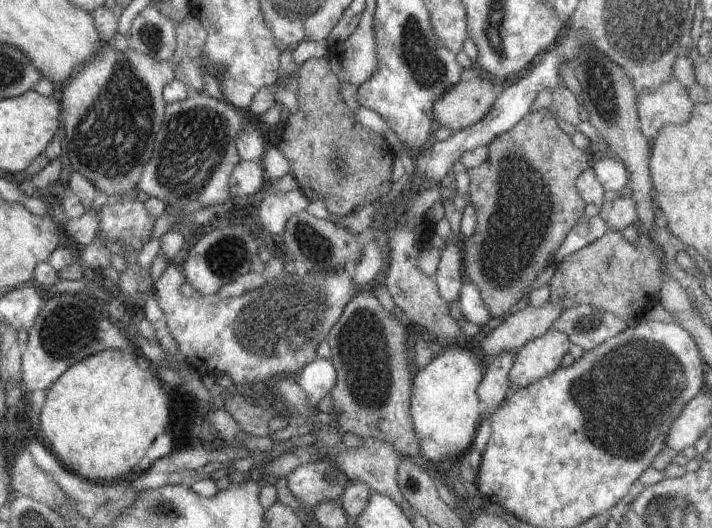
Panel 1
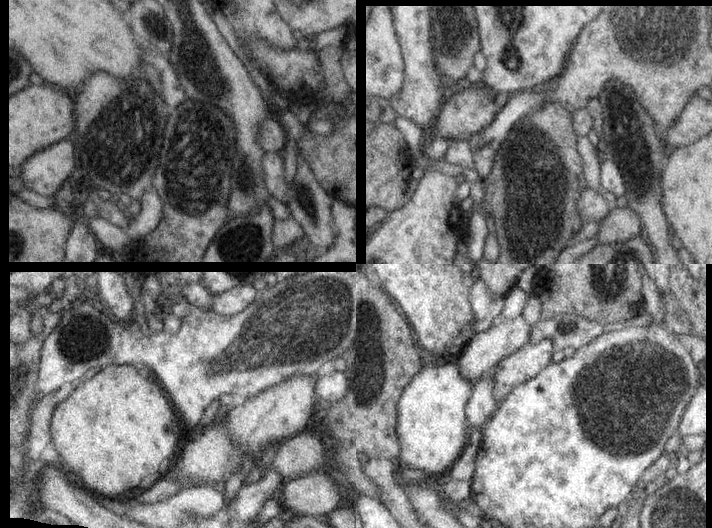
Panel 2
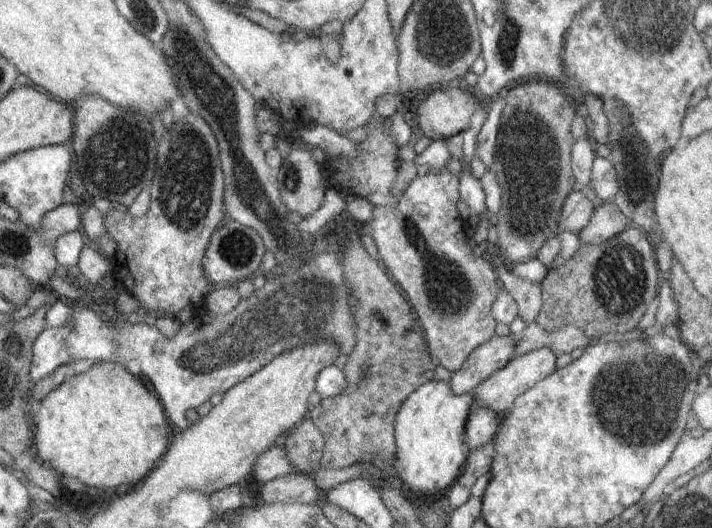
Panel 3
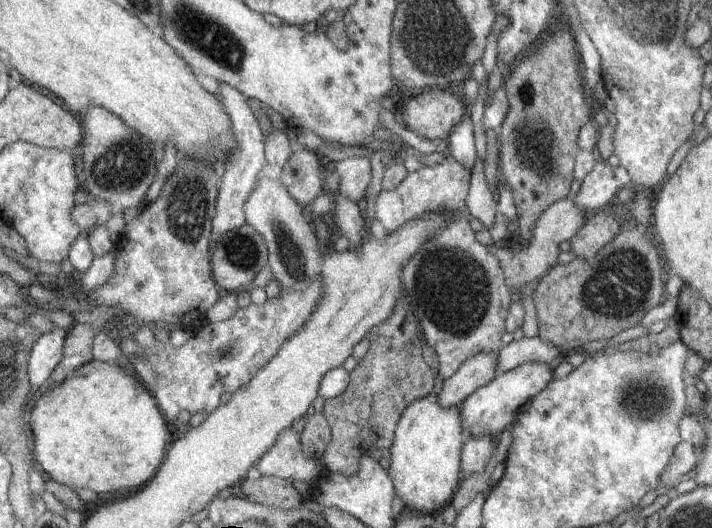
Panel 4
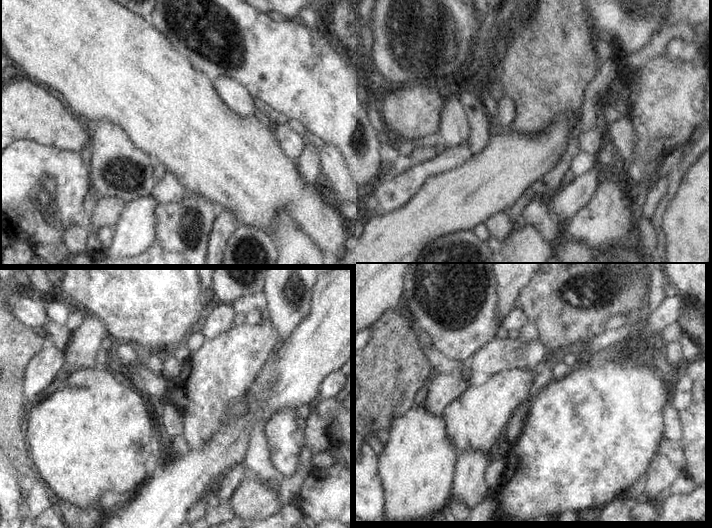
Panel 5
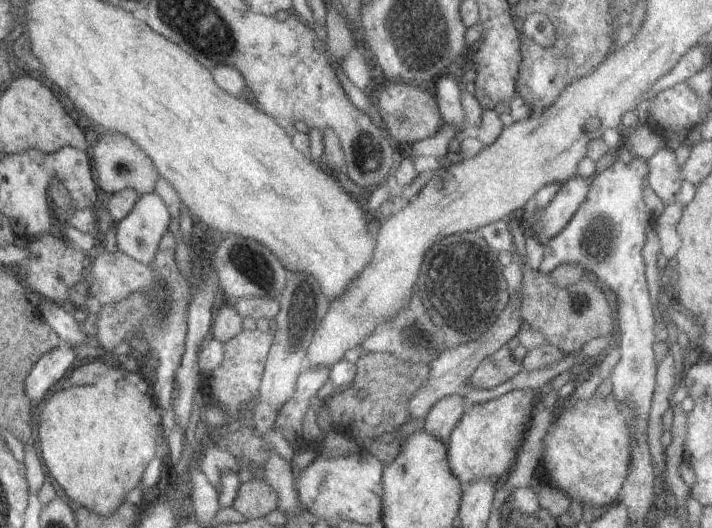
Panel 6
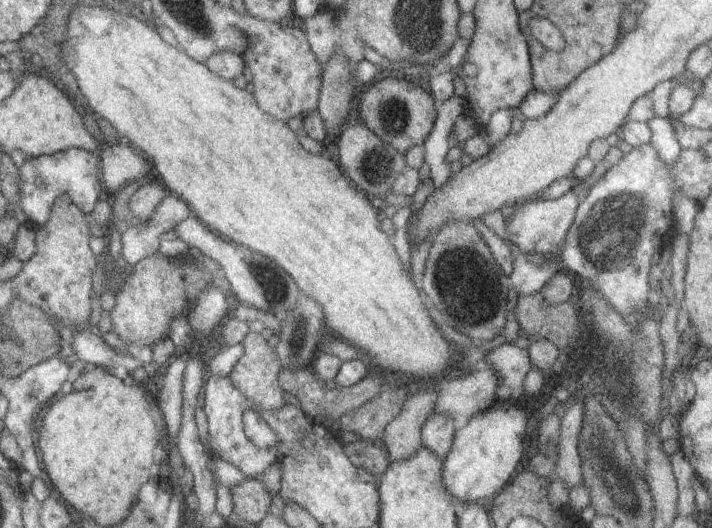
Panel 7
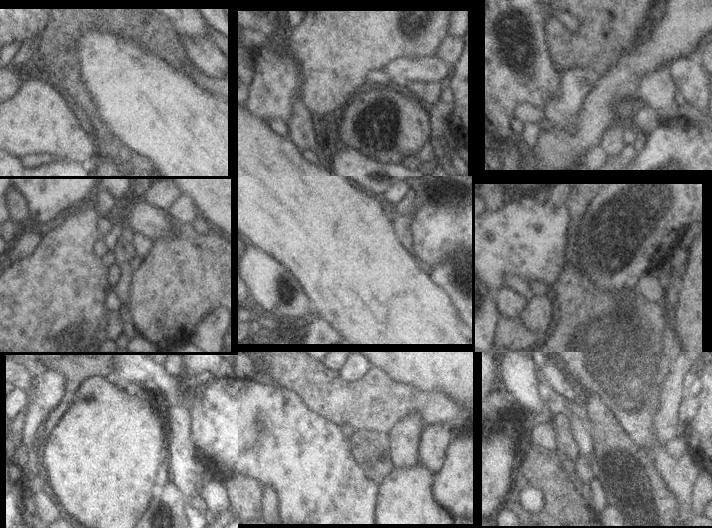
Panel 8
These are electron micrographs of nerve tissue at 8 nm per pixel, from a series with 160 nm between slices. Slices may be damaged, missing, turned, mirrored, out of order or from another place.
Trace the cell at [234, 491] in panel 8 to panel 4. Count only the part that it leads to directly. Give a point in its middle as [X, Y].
[278, 493]

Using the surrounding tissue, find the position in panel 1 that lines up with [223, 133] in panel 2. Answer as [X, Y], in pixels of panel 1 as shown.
[214, 136]

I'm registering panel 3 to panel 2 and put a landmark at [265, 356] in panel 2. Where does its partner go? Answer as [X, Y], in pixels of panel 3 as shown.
[255, 348]

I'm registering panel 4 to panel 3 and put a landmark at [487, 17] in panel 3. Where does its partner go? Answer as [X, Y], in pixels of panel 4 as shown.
[487, 17]

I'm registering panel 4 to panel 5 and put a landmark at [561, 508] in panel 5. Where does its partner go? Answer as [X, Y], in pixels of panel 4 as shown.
[568, 516]

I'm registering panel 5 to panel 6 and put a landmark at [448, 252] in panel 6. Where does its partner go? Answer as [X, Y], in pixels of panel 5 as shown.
[444, 250]

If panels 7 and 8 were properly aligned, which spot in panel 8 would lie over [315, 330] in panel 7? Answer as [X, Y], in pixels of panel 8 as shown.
[312, 322]

